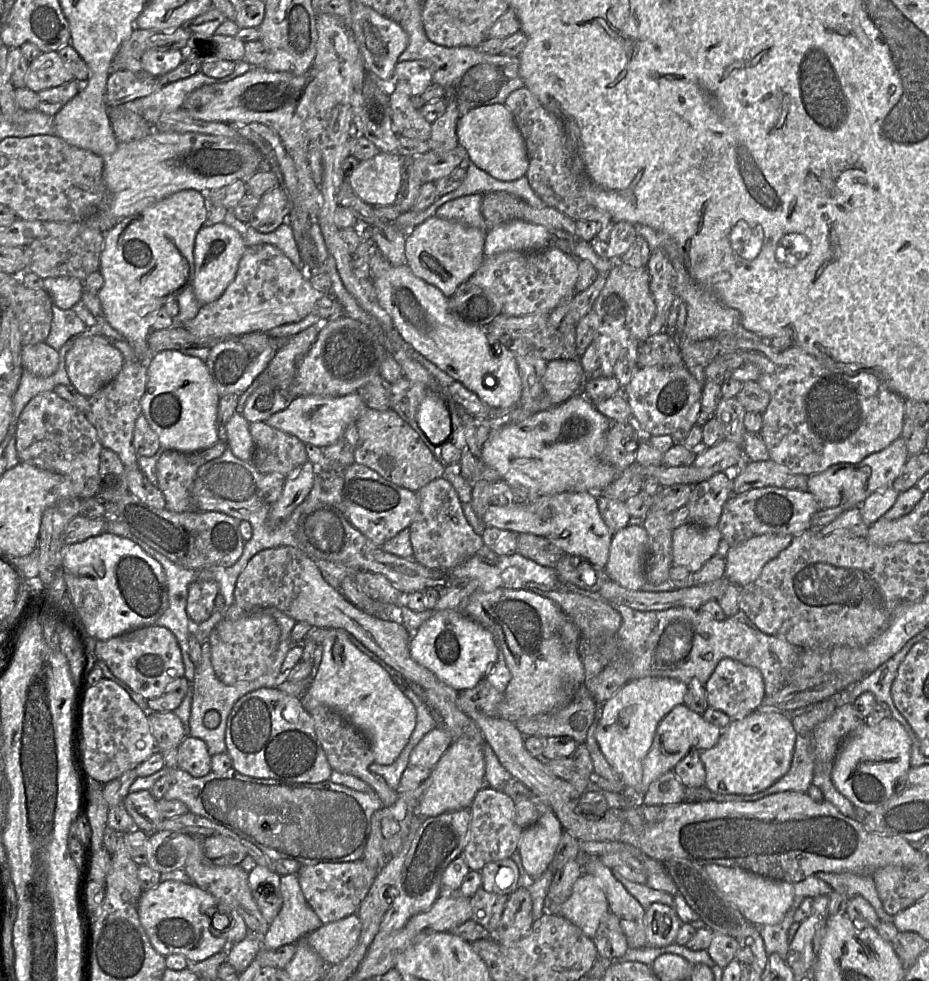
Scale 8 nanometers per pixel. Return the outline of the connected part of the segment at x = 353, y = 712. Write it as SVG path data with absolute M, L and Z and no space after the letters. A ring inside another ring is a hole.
M328 628L322 641L323 657L314 680L301 696L308 712L319 704L341 714L368 739L374 763L391 765L408 743L416 726L415 706L390 675L349 639L347 632Z

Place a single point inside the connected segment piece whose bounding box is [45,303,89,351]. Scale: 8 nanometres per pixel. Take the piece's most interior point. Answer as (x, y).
(66, 324)

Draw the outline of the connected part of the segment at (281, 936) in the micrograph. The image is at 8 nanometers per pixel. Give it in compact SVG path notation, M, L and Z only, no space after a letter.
M297 874L281 876L280 889L283 897L281 910L262 936L262 947L268 950L293 944L322 925L301 890Z

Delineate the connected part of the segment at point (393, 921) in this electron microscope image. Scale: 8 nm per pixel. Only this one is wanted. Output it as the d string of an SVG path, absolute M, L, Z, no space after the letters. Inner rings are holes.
M470 809L445 812L423 820L407 854L395 886L395 896L387 909L368 952L378 949L383 940L401 929L413 915L427 910L443 894L441 878L446 867L458 856L468 841Z

